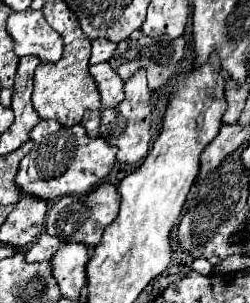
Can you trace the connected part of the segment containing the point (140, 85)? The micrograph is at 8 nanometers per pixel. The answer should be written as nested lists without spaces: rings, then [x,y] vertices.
[[[139,68],[125,82],[125,100],[117,106],[119,112],[101,112],[101,136],[119,148],[117,160],[125,164],[135,164],[149,152],[151,142],[151,90],[147,88],[145,70]]]

